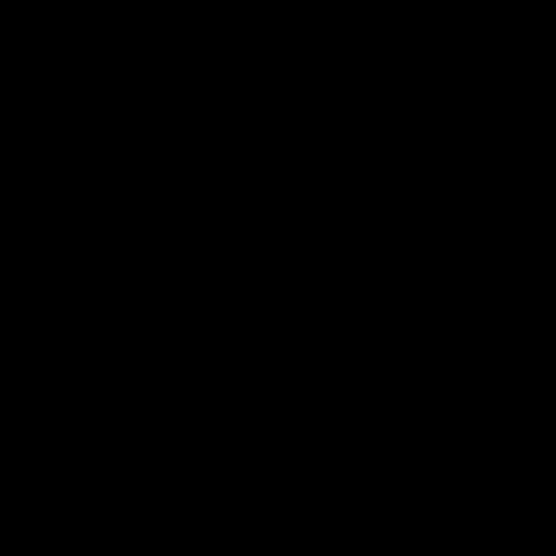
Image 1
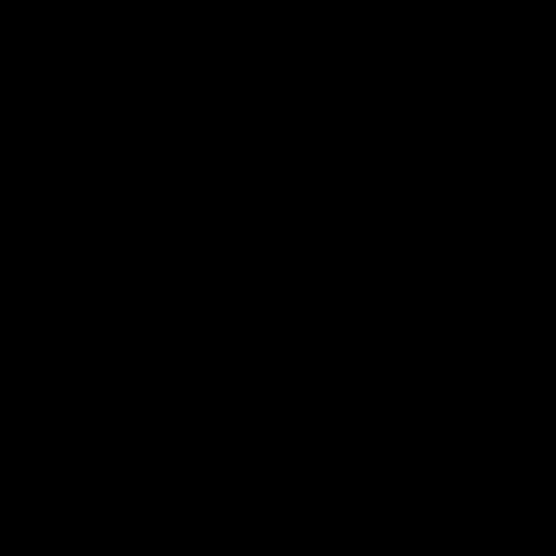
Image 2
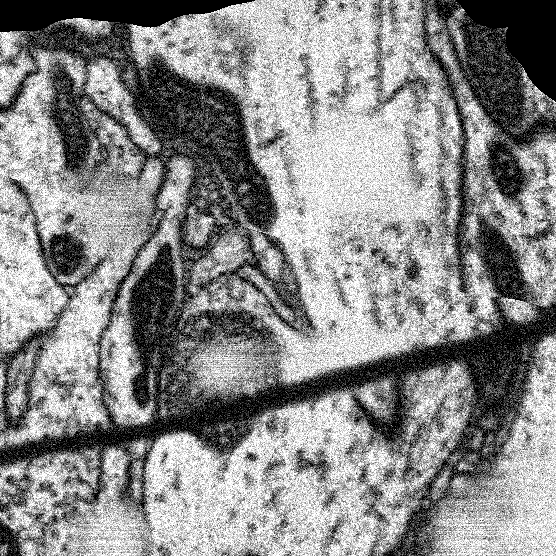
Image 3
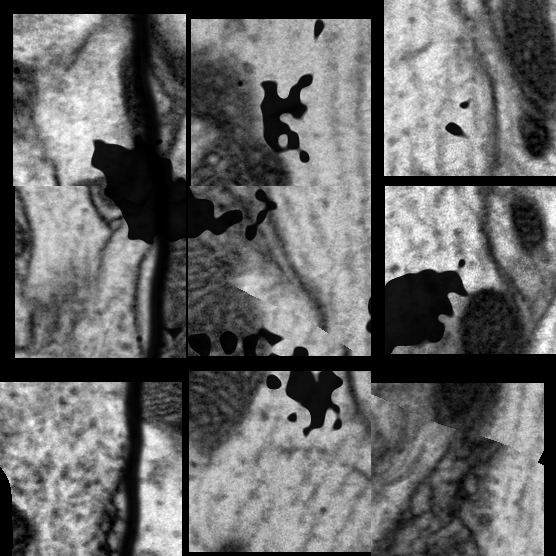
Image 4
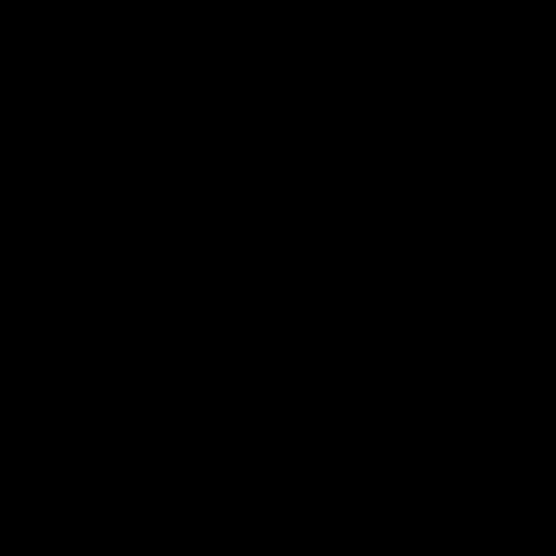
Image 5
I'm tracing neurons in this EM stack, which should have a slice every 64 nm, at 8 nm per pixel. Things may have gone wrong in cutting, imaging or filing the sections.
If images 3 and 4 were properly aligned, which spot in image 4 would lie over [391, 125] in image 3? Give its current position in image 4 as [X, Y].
[420, 77]

